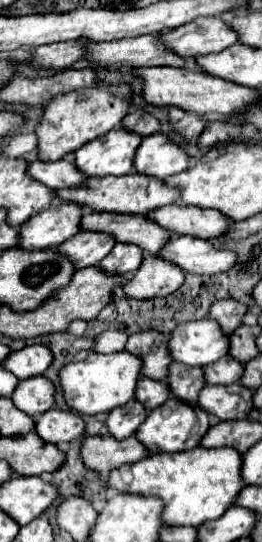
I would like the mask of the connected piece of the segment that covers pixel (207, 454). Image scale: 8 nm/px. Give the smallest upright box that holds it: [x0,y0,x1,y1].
[107,448,245,526]

